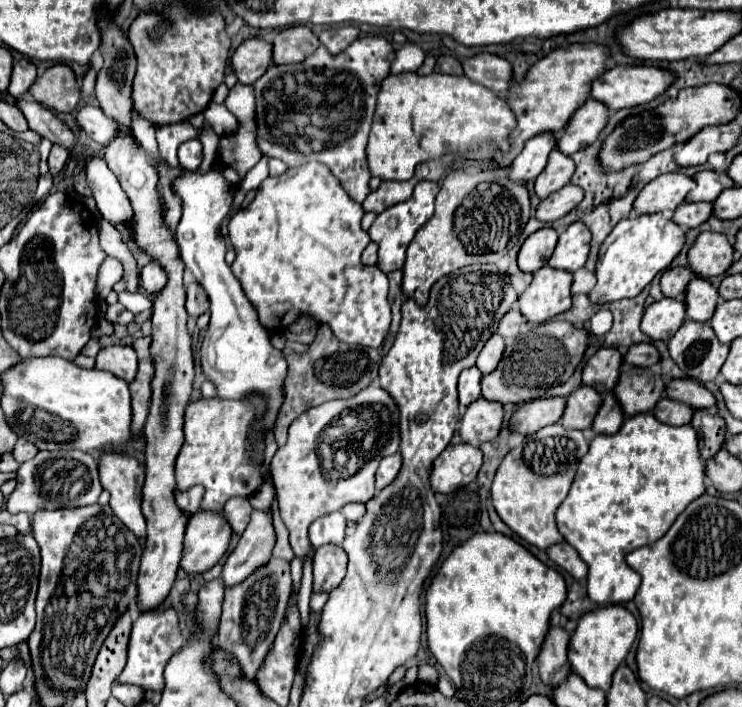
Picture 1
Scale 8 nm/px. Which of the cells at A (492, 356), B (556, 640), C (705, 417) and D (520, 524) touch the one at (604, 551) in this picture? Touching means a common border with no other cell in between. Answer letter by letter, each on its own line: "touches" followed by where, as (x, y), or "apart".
A: apart
B: apart
C: touches (698, 440)
D: touches (568, 493)

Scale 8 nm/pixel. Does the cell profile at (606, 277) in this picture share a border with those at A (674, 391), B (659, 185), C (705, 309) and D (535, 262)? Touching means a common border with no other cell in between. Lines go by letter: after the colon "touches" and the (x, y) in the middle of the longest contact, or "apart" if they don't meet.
A: apart
B: touches (651, 213)
C: apart
D: apart

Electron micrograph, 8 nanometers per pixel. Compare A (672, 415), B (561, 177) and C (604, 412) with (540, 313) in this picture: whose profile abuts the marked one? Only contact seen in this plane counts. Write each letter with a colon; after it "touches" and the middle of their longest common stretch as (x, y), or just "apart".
A: apart
B: apart
C: apart

